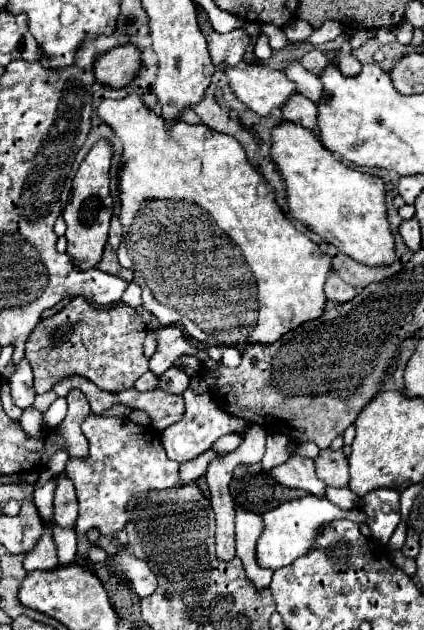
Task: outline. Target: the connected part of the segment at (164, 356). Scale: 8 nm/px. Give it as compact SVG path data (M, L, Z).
M174 324L168 326L160 326L152 330L156 334L156 352L150 358L150 370L160 376L162 372L166 372L180 356L196 356L206 367L211 370L218 368L217 363L212 360L204 350L198 350L196 346L192 346L182 330Z

